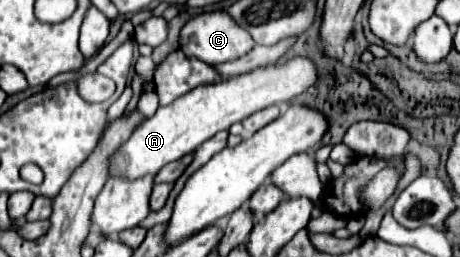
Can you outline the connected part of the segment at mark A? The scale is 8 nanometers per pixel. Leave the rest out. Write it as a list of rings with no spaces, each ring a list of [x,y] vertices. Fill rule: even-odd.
[[[293,58],[287,64],[273,64],[267,68],[257,68],[253,72],[241,74],[231,80],[217,82],[215,86],[199,86],[169,106],[157,108],[157,112],[143,120],[129,140],[125,140],[109,156],[109,178],[127,178],[137,180],[143,176],[155,176],[165,164],[193,154],[203,142],[213,138],[221,130],[229,130],[231,124],[241,122],[257,110],[263,110],[271,104],[283,104],[295,94],[301,94],[315,82],[315,64],[307,58]]]

